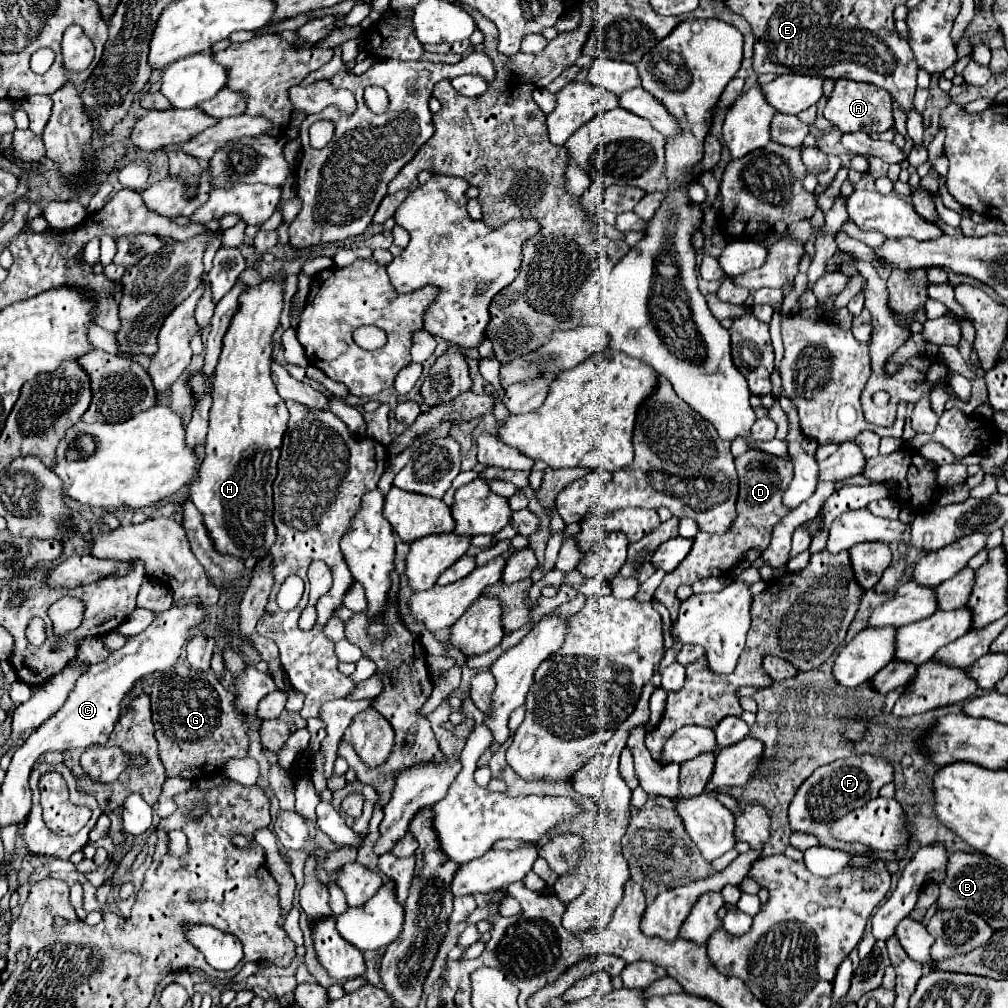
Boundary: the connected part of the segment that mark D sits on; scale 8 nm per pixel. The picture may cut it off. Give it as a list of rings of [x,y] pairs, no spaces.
[[[750,450],[742,456],[736,458],[736,472],[740,478],[740,492],[738,492],[738,502],[736,502],[736,520],[730,526],[730,530],[722,536],[716,534],[704,534],[704,536],[696,536],[690,554],[680,562],[680,566],[666,574],[662,584],[658,586],[654,598],[660,600],[670,616],[672,622],[678,618],[678,608],[680,608],[680,600],[676,598],[676,590],[682,584],[692,586],[694,582],[702,580],[702,578],[710,578],[710,576],[728,576],[734,570],[734,564],[738,564],[738,560],[742,558],[742,552],[754,550],[754,548],[768,548],[770,540],[772,540],[772,530],[774,526],[790,514],[790,508],[782,502],[782,496],[786,492],[786,488],[790,486],[790,480],[794,478],[794,460],[790,454],[786,456],[770,456],[762,450]]]

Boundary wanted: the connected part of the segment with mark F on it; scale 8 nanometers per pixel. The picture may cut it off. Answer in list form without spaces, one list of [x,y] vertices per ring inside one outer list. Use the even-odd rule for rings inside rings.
[[[854,754],[850,758],[826,764],[822,768],[818,768],[796,792],[792,804],[790,804],[790,830],[792,832],[806,832],[818,838],[818,842],[822,846],[828,848],[836,848],[836,850],[844,850],[852,856],[856,854],[866,854],[868,848],[860,846],[860,844],[848,844],[848,842],[840,842],[834,840],[834,836],[830,834],[830,824],[834,824],[834,820],[840,820],[842,816],[846,816],[850,810],[860,808],[862,804],[870,802],[872,798],[878,796],[878,790],[894,780],[894,766],[888,758],[876,756],[876,754]]]

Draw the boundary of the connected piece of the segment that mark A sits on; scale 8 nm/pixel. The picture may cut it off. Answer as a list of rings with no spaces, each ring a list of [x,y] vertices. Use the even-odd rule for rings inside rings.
[[[838,80],[834,84],[832,96],[824,108],[824,116],[838,126],[842,132],[886,132],[894,126],[894,116],[892,116],[892,96],[890,92],[882,88],[874,88],[872,84],[866,82],[854,82],[854,80]]]

